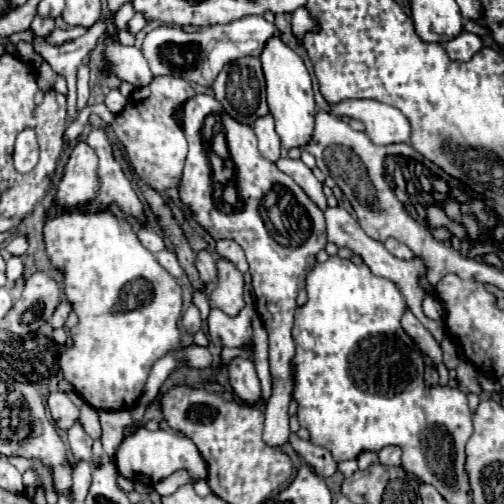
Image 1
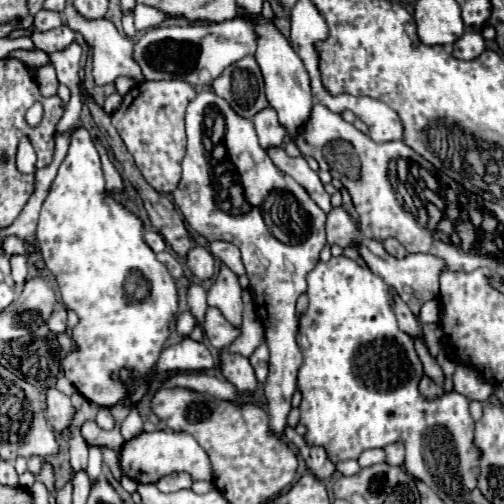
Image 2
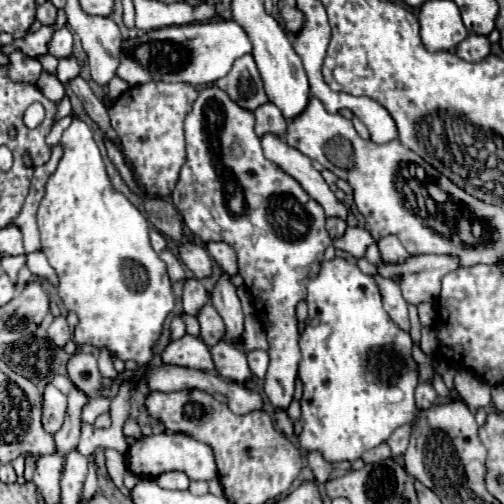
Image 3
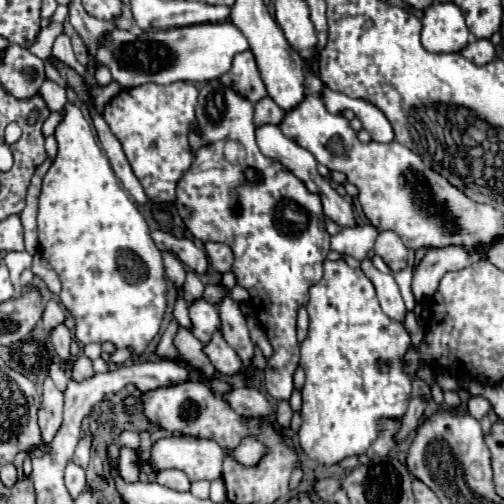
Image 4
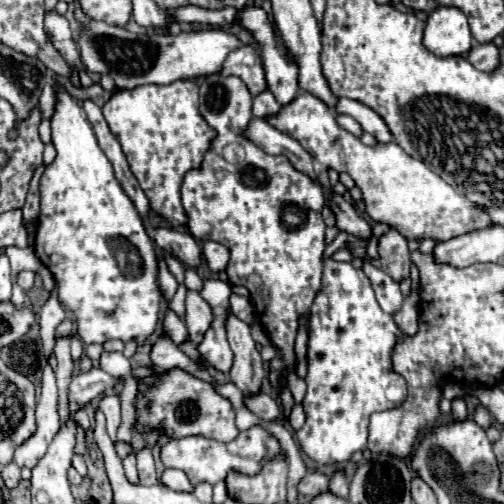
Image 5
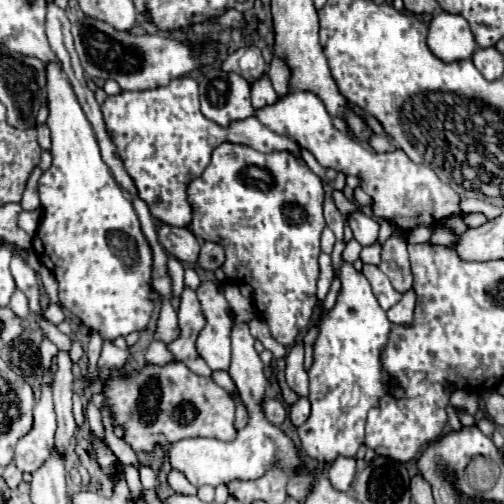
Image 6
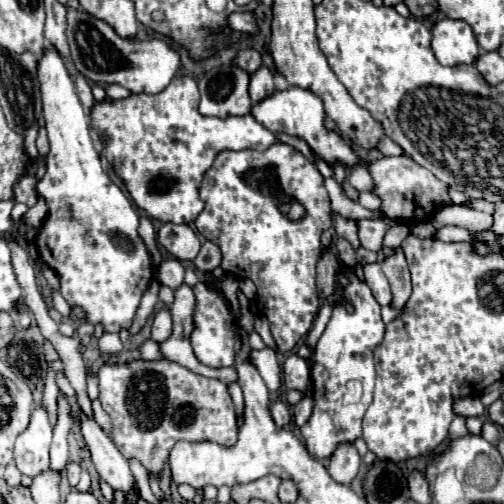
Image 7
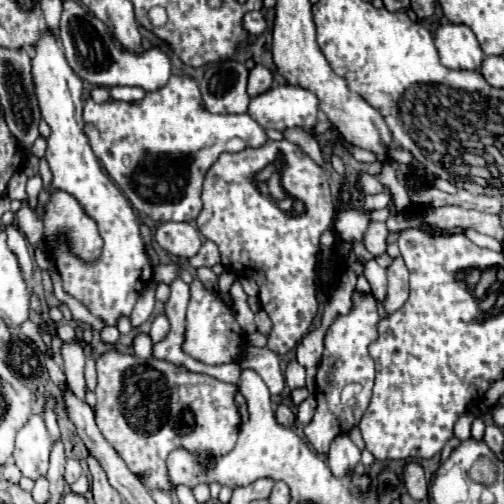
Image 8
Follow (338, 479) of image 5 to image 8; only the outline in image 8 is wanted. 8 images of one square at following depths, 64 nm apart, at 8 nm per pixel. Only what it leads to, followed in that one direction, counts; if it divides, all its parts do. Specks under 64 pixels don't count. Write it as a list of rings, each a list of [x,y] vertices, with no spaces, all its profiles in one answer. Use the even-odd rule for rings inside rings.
[[[338,434],[332,440],[330,452],[328,452],[328,466],[332,474],[342,478],[350,474],[358,466],[358,462],[360,462],[358,446],[348,438],[348,434]]]

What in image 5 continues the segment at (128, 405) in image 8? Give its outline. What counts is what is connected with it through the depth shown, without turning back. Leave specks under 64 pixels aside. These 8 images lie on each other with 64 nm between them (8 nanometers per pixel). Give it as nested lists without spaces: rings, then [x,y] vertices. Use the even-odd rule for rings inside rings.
[[[182,368],[156,372],[140,380],[134,430],[138,434],[158,430],[170,438],[206,436],[218,442],[232,442],[238,436],[238,428],[234,424],[234,408],[230,400],[222,398],[210,382],[204,382]]]

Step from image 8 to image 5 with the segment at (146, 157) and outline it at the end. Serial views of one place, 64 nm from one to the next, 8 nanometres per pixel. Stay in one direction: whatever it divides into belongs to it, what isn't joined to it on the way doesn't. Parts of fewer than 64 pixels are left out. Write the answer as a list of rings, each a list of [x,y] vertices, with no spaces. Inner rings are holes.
[[[176,80],[168,86],[140,86],[130,90],[118,90],[110,96],[110,100],[104,104],[104,118],[110,126],[110,132],[118,138],[122,152],[130,164],[132,174],[136,176],[140,188],[144,190],[146,198],[150,200],[150,208],[160,214],[164,220],[168,220],[174,228],[186,226],[188,216],[184,212],[184,206],[180,202],[180,186],[186,176],[186,172],[200,168],[204,154],[208,152],[212,140],[216,138],[216,130],[208,126],[208,122],[198,112],[198,86],[194,80]],[[252,118],[250,120],[248,128],[244,130],[244,138],[252,140],[252,144],[256,144],[266,154],[284,154],[284,156],[288,156],[292,160],[294,168],[300,168],[302,172],[308,172],[308,176],[316,178],[312,156],[296,140],[292,140],[288,134],[278,132],[276,128],[272,128],[262,118]]]

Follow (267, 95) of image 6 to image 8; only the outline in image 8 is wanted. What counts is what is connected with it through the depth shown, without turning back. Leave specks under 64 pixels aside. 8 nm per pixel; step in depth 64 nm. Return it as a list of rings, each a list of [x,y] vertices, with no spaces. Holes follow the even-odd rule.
[[[256,64],[256,66],[250,70],[250,78],[248,78],[248,94],[250,94],[250,96],[258,96],[260,92],[266,92],[272,84],[274,84],[272,72],[270,72],[266,66]]]

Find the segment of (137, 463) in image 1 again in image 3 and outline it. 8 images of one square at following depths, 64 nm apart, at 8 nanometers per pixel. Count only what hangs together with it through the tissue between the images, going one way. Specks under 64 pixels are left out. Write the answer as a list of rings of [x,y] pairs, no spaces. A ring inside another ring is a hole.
[[[152,434],[146,438],[138,438],[130,450],[128,450],[128,466],[130,470],[140,478],[156,478],[162,472],[178,470],[184,472],[190,480],[204,480],[204,478],[216,478],[216,460],[214,450],[208,444],[202,444],[188,434]]]

